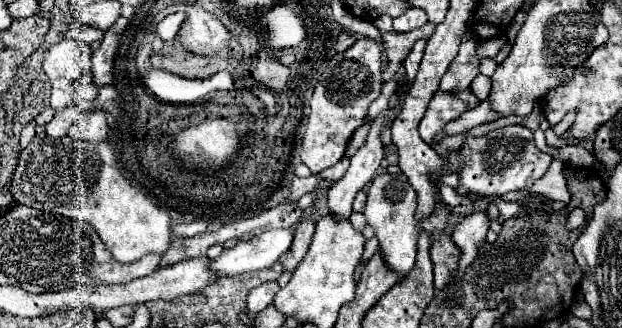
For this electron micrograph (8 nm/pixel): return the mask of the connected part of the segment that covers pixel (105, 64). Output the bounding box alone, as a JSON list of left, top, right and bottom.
[92,16,128,90]

